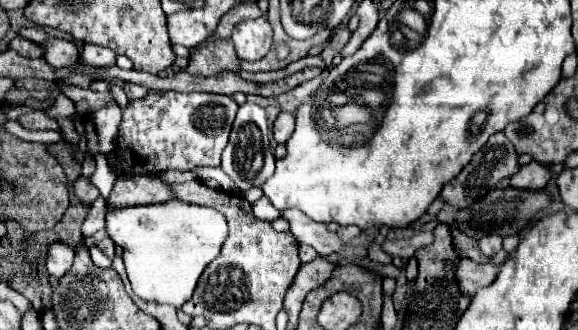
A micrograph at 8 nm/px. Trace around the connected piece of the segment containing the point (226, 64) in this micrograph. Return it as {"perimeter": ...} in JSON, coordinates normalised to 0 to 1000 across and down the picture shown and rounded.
{"perimeter":[[[362,115],[358,145],[341,152],[341,164],[327,176],[327,200],[320,206],[320,218],[334,230],[372,230],[386,212],[417,218],[417,188],[403,152],[400,121],[372,127],[369,115]]]}

